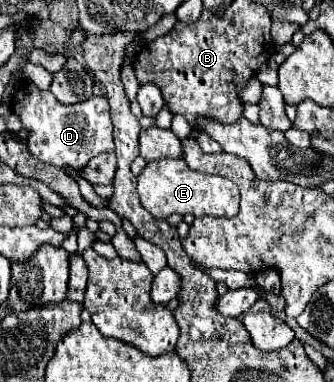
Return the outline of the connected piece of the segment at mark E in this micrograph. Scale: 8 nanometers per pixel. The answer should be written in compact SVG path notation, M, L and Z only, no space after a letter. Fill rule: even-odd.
M161 158L157 162L149 162L143 172L137 176L137 192L143 208L155 218L163 220L171 214L193 214L201 216L235 216L239 212L239 188L235 182L223 176L199 174L187 168L185 160Z

